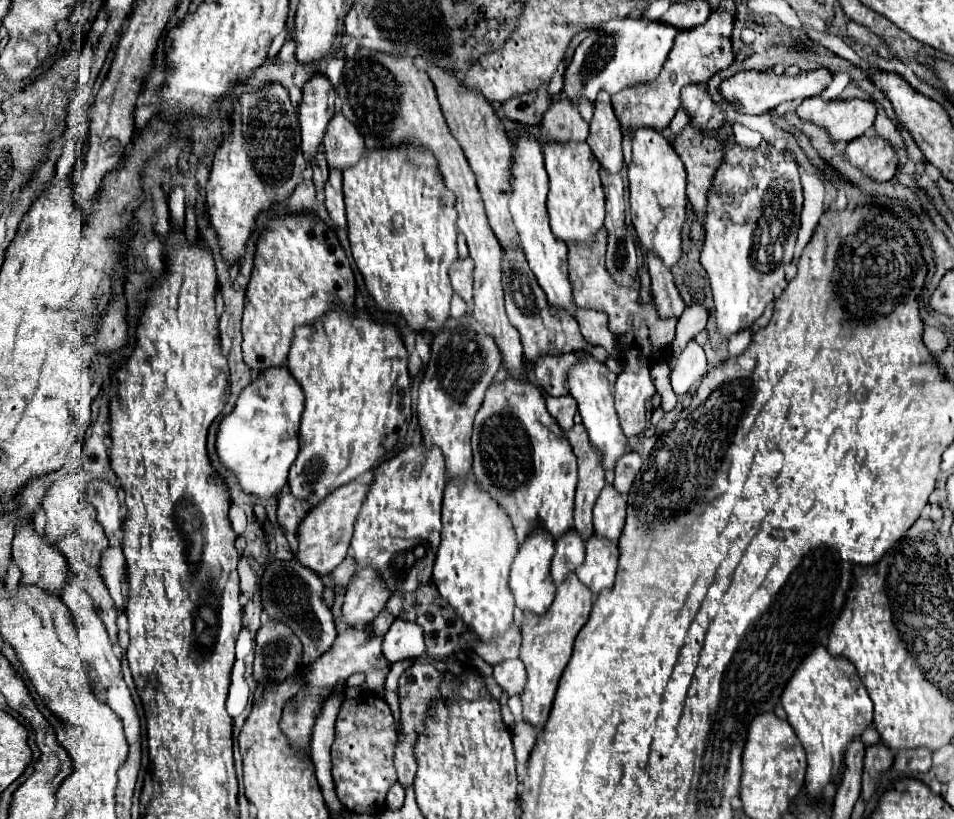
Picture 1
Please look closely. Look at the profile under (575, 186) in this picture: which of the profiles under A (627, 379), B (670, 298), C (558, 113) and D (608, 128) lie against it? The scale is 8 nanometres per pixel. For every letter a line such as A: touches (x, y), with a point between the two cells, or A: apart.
A: touches (585, 241)
B: apart
C: touches (563, 141)
D: touches (593, 153)

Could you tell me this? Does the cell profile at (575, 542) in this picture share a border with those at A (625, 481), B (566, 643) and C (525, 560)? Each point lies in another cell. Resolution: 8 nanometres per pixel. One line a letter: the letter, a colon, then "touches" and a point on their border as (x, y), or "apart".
A: apart
B: touches (566, 577)
C: touches (551, 562)

